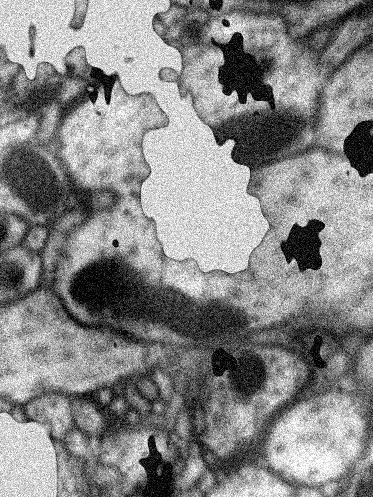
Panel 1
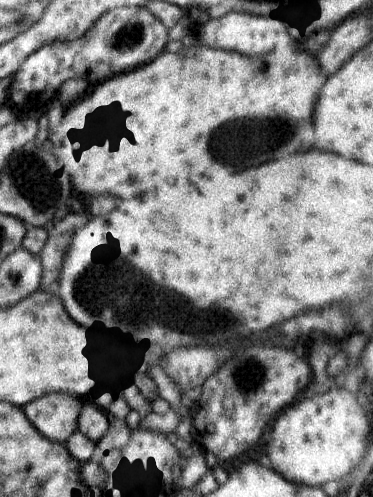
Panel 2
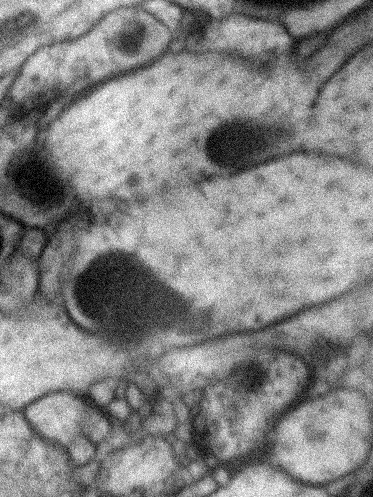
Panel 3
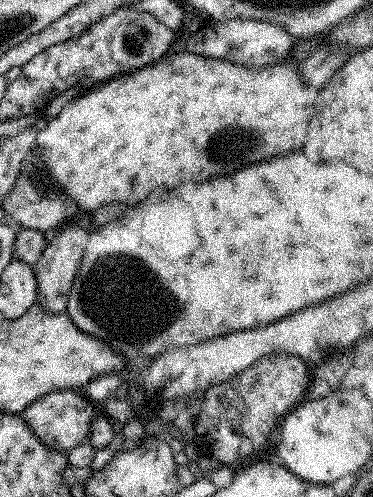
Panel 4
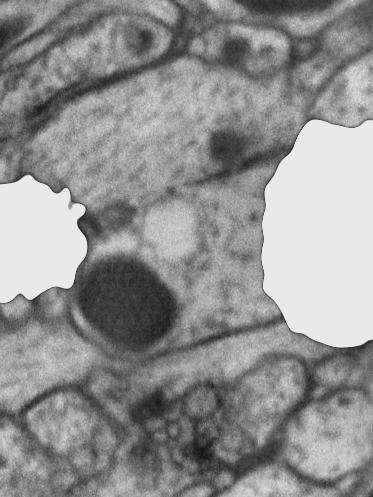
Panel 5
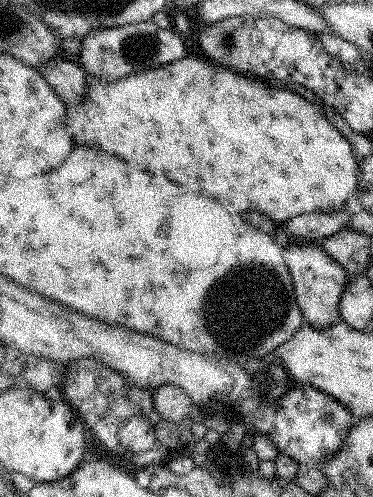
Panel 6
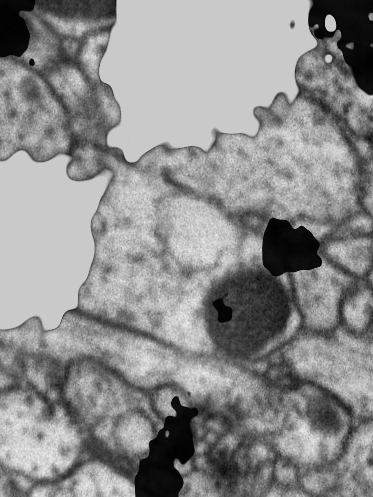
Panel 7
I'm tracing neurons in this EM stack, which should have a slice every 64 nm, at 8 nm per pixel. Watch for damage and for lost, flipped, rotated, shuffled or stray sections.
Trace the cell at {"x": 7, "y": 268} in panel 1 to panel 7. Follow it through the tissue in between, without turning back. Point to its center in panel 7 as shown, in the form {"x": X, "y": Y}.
{"x": 358, "y": 309}

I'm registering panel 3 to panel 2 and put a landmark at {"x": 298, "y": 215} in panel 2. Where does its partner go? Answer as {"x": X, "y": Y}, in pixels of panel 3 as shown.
{"x": 298, "y": 215}

